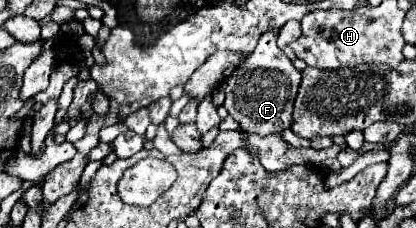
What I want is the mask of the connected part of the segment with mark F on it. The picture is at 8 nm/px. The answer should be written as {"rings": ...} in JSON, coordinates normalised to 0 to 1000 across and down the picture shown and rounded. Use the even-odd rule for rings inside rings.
{"rings":[[[644,132],[625,158],[615,219],[534,360],[543,404],[538,474],[577,544],[582,579],[644,596],[673,588],[707,544],[702,482],[721,377],[721,316],[702,289],[697,254],[663,202],[673,132]]]}

